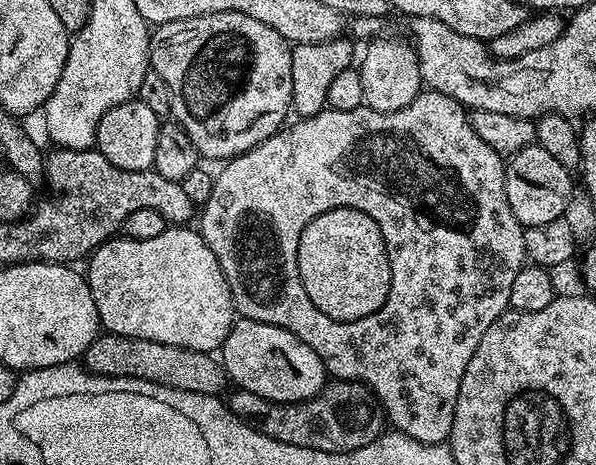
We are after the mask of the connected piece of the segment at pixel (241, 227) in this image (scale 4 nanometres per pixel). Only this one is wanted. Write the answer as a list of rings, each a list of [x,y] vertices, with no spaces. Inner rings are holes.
[[[434,89],[418,93],[410,105],[399,111],[384,113],[368,107],[339,111],[326,107],[314,117],[302,117],[294,122],[293,126],[290,124],[282,128],[280,133],[271,135],[255,148],[248,149],[245,153],[224,162],[218,168],[221,170],[216,170],[211,187],[211,199],[207,199],[207,203],[199,213],[200,235],[207,243],[207,247],[211,247],[227,279],[236,312],[247,319],[255,319],[259,323],[271,323],[275,327],[291,331],[300,341],[307,343],[307,347],[311,347],[315,355],[319,355],[330,378],[339,381],[364,381],[365,386],[381,402],[388,424],[396,432],[411,439],[419,439],[419,443],[428,445],[448,442],[451,423],[455,419],[455,403],[459,399],[459,383],[463,379],[463,371],[467,371],[467,363],[471,363],[471,355],[475,355],[475,347],[479,347],[479,339],[483,339],[483,331],[487,331],[487,327],[491,327],[491,323],[495,323],[495,319],[499,319],[499,315],[503,315],[509,308],[511,286],[515,283],[515,275],[519,275],[519,271],[527,264],[523,243],[525,229],[519,223],[519,219],[515,219],[505,194],[505,161],[501,154],[487,147],[483,139],[479,139],[465,106],[451,99],[451,95],[443,95]],[[333,208],[355,208],[369,215],[379,225],[390,259],[391,285],[385,305],[377,313],[369,314],[366,318],[355,322],[337,322],[328,318],[312,305],[307,291],[300,283],[295,283],[293,274],[293,265],[297,261],[299,251],[300,233],[316,216]]]

